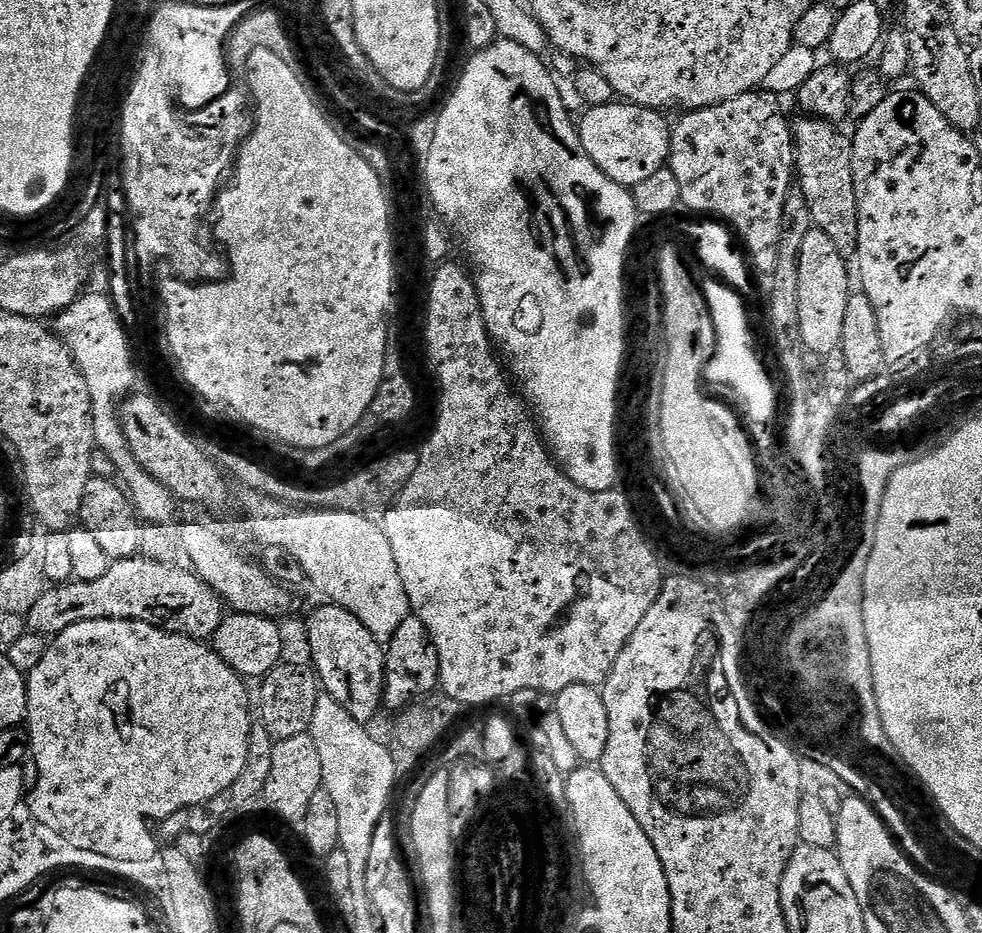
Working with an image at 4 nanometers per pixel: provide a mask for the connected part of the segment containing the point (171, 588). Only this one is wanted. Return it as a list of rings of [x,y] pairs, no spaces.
[[[138,555],[128,556],[124,560],[112,560],[108,569],[100,578],[77,580],[72,578],[67,583],[48,586],[37,595],[32,608],[26,613],[27,627],[39,632],[45,638],[55,637],[57,632],[66,630],[78,622],[87,620],[137,620],[152,624],[155,628],[165,628],[180,636],[190,636],[193,640],[207,641],[216,632],[226,615],[226,605],[210,586],[206,586],[187,567],[175,568],[175,563],[148,561]]]

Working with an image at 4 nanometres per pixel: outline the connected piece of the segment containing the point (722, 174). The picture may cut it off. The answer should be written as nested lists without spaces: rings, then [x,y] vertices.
[[[753,90],[743,92],[733,100],[723,100],[721,104],[685,111],[681,115],[684,117],[671,125],[667,163],[678,180],[679,203],[692,212],[711,214],[723,221],[738,237],[750,264],[752,259],[753,266],[765,274],[773,273],[778,265],[776,243],[780,240],[779,226],[782,225],[790,195],[788,187],[794,184],[794,168],[790,163],[790,128],[787,123],[784,125],[783,118],[776,113],[771,102],[767,95]]]

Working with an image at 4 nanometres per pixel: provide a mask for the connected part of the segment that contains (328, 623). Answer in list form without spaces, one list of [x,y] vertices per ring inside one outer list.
[[[324,602],[321,608],[316,608],[308,616],[308,652],[312,655],[312,664],[316,667],[316,676],[320,679],[323,691],[334,702],[341,704],[346,711],[363,725],[376,716],[376,711],[382,708],[384,695],[384,661],[382,659],[382,644],[377,637],[362,626],[362,622],[345,608],[339,608],[331,602]]]

